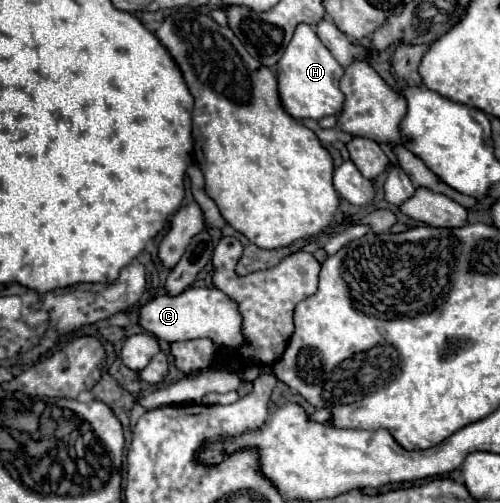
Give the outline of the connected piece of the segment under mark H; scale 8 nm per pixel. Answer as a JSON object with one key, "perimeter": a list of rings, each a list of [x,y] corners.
{"perimeter":[[[299,24],[293,34],[293,40],[285,48],[285,54],[277,64],[279,94],[285,110],[293,118],[313,118],[313,120],[339,114],[343,110],[343,100],[345,100],[339,88],[341,76],[343,76],[341,64],[325,48],[315,30],[309,24]]]}

